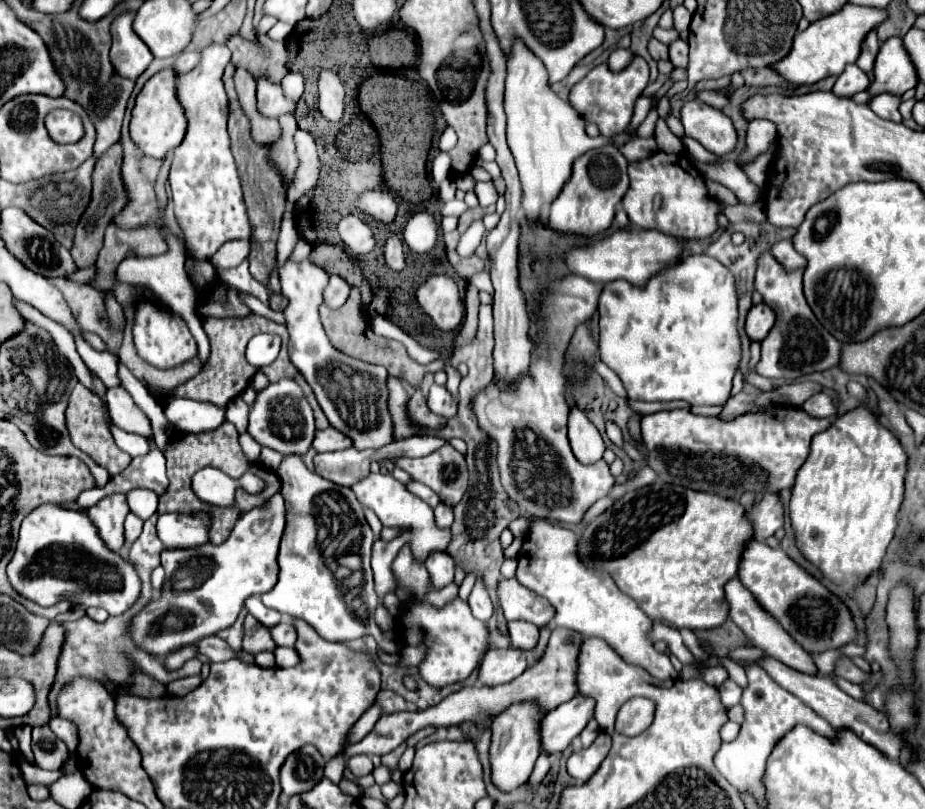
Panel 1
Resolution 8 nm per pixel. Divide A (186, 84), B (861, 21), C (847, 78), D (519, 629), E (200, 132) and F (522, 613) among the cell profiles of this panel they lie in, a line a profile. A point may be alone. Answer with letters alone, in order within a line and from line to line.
A E
B
C
D
F

